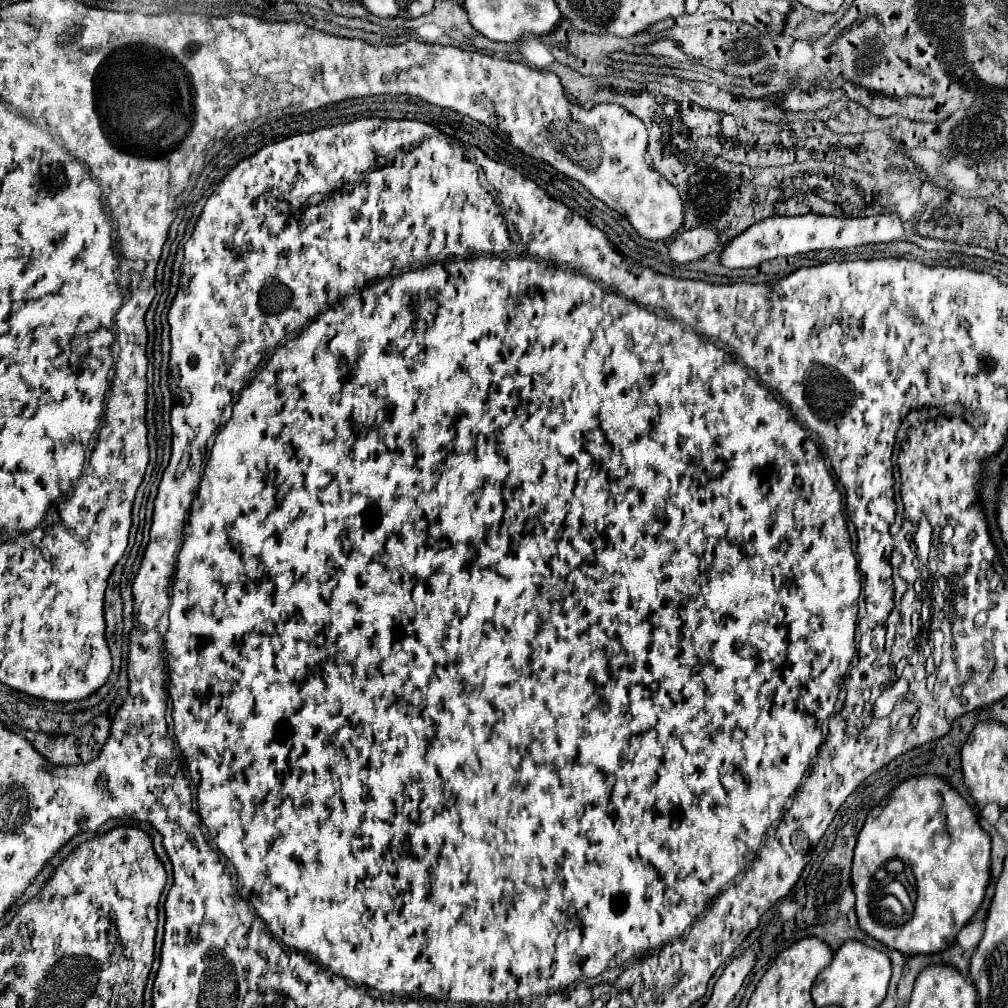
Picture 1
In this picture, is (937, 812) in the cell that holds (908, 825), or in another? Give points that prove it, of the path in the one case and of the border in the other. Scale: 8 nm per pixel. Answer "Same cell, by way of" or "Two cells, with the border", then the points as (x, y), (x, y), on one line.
Same cell, by way of (921, 833), (934, 824)

